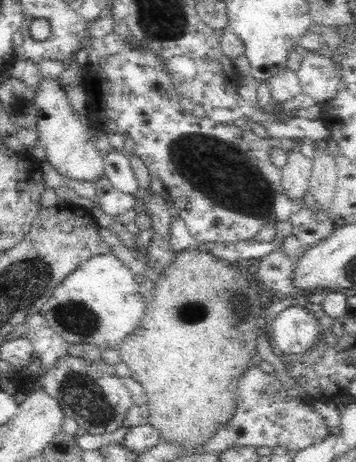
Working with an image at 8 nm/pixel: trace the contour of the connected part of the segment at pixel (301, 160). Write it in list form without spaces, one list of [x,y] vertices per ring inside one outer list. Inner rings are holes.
[[[294,139],[294,147],[287,152],[287,162],[282,170],[281,184],[287,196],[294,201],[302,200],[304,193],[309,191],[312,161],[300,152],[297,139]]]

